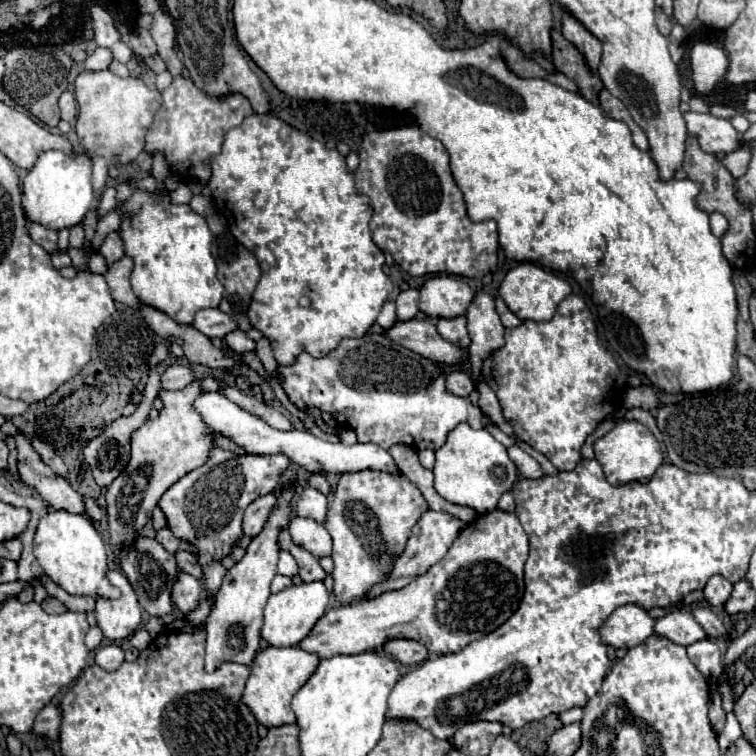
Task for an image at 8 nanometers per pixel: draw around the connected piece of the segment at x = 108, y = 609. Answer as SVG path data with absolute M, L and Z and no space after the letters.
M108 572L108 580L122 592L116 600L96 600L96 622L112 642L128 640L142 622L142 610L136 592L122 572Z

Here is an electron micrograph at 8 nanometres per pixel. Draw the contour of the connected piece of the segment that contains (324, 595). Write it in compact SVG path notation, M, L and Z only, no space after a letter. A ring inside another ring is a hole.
M310 582L310 584L294 584L278 594L272 594L266 608L264 608L264 626L260 630L260 636L270 646L298 646L310 630L316 626L316 622L326 614L328 610L328 592L322 582Z

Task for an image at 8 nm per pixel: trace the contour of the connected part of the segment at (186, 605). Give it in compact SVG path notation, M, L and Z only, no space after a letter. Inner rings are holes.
M178 572L176 580L172 584L172 604L180 612L184 612L184 614L192 612L204 596L208 596L208 594L204 592L204 584L198 578L194 578L186 572Z

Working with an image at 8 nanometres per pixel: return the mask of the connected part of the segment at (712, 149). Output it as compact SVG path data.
M686 112L684 120L688 124L690 136L694 136L700 148L708 154L730 154L744 144L742 134L734 130L730 120L698 112Z

